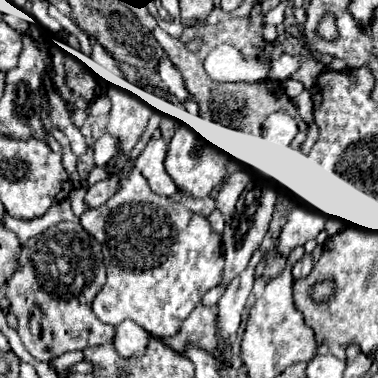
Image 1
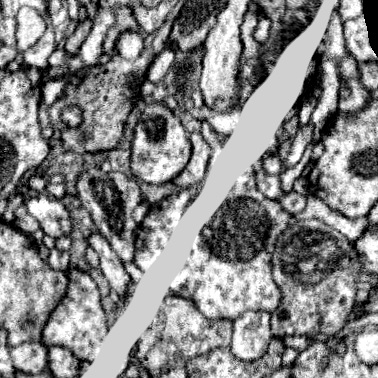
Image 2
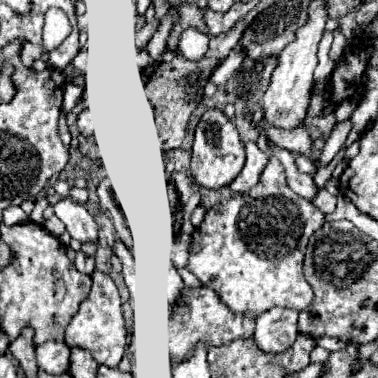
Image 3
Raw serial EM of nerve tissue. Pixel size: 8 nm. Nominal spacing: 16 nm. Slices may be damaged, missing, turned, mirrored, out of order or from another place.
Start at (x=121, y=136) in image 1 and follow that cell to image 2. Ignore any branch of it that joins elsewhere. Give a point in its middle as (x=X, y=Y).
(x=219, y=85)

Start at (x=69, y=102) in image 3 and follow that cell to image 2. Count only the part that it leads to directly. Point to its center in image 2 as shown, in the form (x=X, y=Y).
(x=51, y=91)

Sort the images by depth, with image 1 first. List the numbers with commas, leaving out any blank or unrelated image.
1, 3, 2

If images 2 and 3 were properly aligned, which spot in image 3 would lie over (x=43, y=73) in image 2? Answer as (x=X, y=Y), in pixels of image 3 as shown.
(x=66, y=75)

